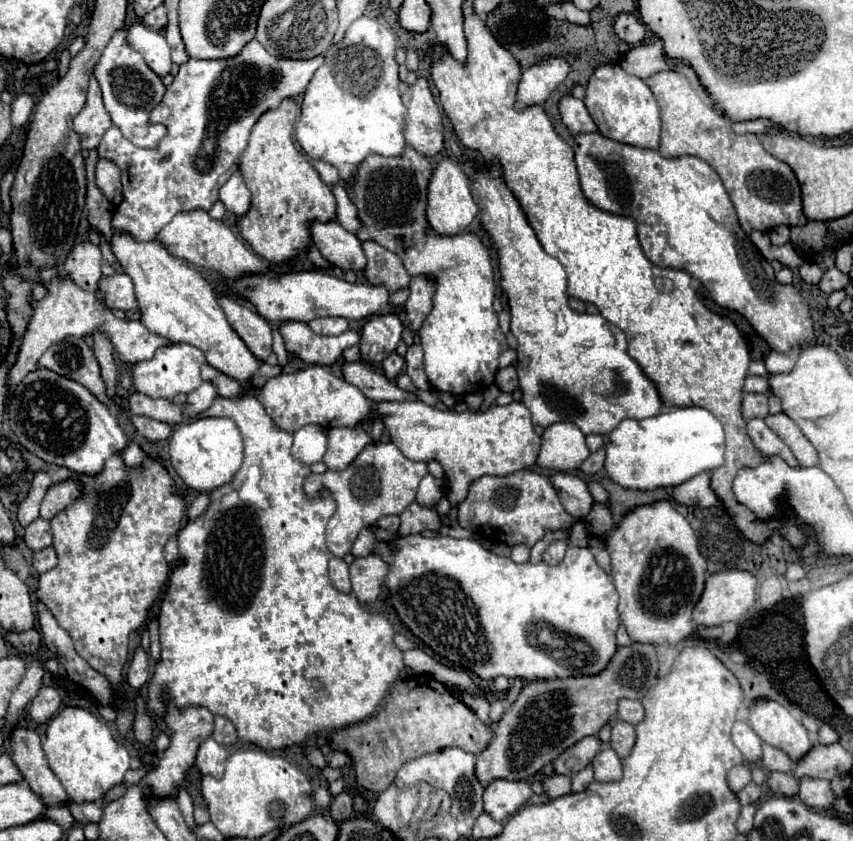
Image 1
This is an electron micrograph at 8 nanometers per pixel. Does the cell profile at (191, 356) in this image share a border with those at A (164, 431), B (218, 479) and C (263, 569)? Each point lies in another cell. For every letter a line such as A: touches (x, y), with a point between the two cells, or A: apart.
A: apart
B: apart
C: touches (151, 396)

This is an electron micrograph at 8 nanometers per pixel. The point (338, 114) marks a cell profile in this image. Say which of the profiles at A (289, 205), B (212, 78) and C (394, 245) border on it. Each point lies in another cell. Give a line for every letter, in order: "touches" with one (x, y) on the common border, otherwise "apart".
A: touches (294, 135)
B: touches (313, 75)
C: touches (377, 154)

